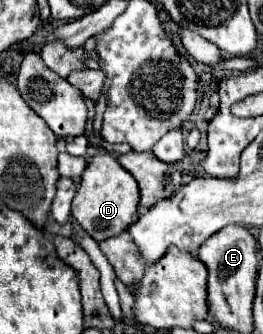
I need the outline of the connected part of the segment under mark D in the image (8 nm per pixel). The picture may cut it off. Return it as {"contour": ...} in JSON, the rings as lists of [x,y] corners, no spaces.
{"contour":[[[99,153],[91,157],[79,189],[77,197],[73,199],[73,217],[75,221],[97,241],[105,241],[109,237],[115,237],[123,233],[133,221],[137,221],[137,207],[139,207],[139,189],[135,177],[125,171],[119,161],[111,155]]]}

